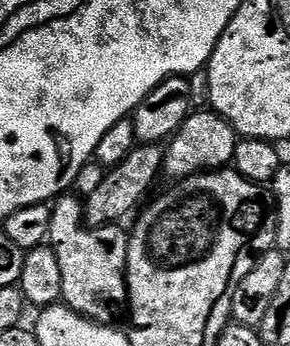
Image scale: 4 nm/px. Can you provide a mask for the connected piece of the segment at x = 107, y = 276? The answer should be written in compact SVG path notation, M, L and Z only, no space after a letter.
M73 194L56 197L51 207L48 243L55 250L55 258L59 258L59 270L63 274L63 304L97 324L116 325L116 320L127 312L125 271L129 232L121 229L120 223L105 224L101 228L86 226L79 219L83 212L82 201Z

